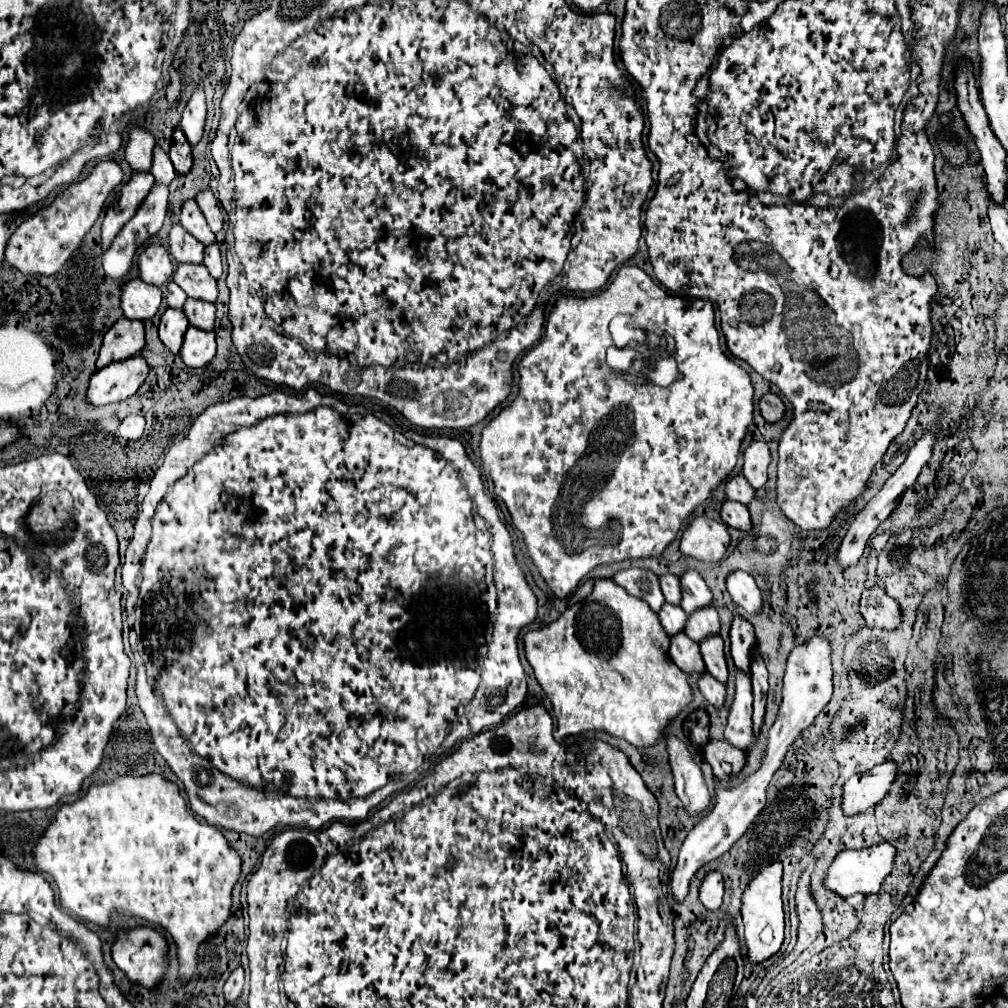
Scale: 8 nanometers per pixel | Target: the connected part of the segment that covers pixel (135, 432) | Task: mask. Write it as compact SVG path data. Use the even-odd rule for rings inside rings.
M128 415L120 427L118 427L118 435L126 441L138 441L144 433L144 417L142 415Z

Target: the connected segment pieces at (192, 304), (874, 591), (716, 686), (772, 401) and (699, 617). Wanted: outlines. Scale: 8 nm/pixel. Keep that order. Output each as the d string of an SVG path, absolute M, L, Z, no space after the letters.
M188 299L184 305L184 313L190 321L190 325L196 325L196 329L208 329L214 331L214 319L216 319L216 307L206 301Z
M872 587L862 593L860 613L866 619L868 627L878 627L884 631L892 631L900 627L900 605L892 599L884 589Z
M708 673L704 677L698 679L698 687L702 691L702 695L706 697L706 701L714 707L724 707L726 703L726 687L722 683L718 683L714 677L710 677Z
M768 393L760 399L760 413L768 423L778 423L782 421L784 413L786 413L786 405L782 403L782 399L774 393Z
M714 607L698 609L694 615L688 617L684 633L696 643L704 641L704 637L720 635L720 617L718 617L716 609Z

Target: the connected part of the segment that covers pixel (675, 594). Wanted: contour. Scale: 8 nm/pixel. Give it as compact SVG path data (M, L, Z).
M662 575L660 577L660 585L662 585L662 593L664 593L666 601L670 605L680 605L680 601L682 601L680 579L676 575Z

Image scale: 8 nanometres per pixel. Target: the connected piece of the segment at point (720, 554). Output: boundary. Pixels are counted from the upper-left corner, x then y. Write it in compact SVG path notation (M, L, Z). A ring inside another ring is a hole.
M698 515L690 521L682 535L680 549L684 555L696 561L718 563L724 559L730 545L730 533L724 523L718 523L706 515Z

